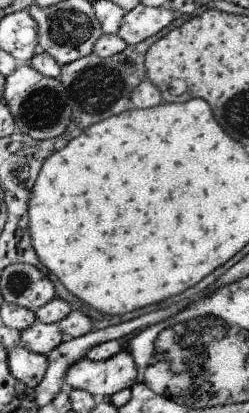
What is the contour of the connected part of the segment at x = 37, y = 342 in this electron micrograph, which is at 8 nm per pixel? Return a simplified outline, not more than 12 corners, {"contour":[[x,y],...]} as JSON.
{"contour":[[35,321],[20,332],[22,346],[48,354],[62,341],[55,323]]}

